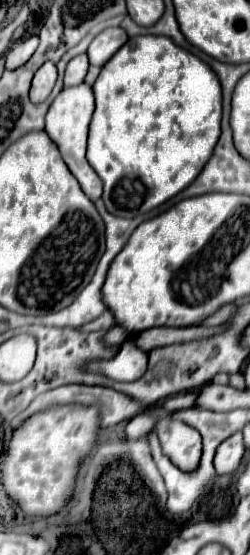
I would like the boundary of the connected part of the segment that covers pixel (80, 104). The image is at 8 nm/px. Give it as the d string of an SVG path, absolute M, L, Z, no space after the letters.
M79 83L75 87L63 87L61 93L55 97L55 101L49 107L49 113L45 117L45 131L49 133L49 137L57 143L63 161L67 163L67 167L71 169L71 173L77 177L81 189L89 195L91 201L101 197L101 179L99 175L93 171L93 167L89 165L89 161L85 159L85 149L87 149L87 129L89 129L89 121L95 109L95 97L93 97L93 89L87 83Z

